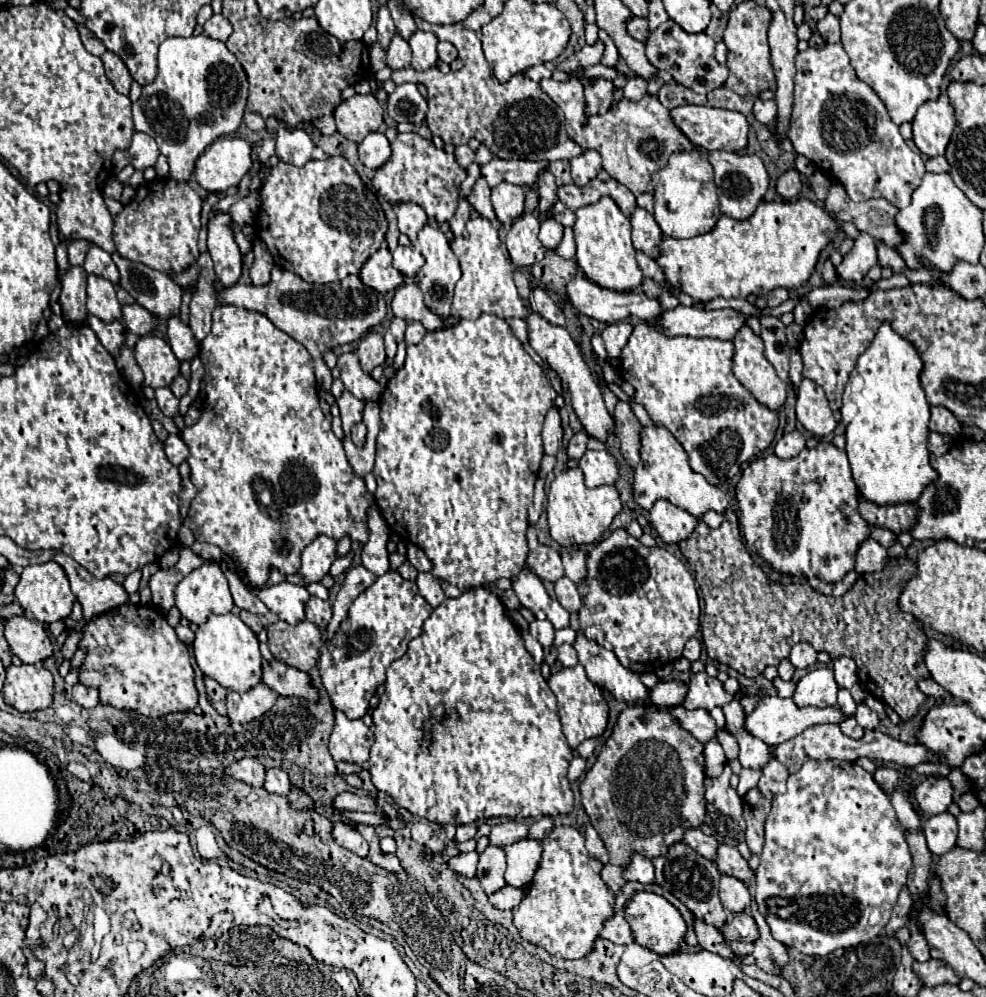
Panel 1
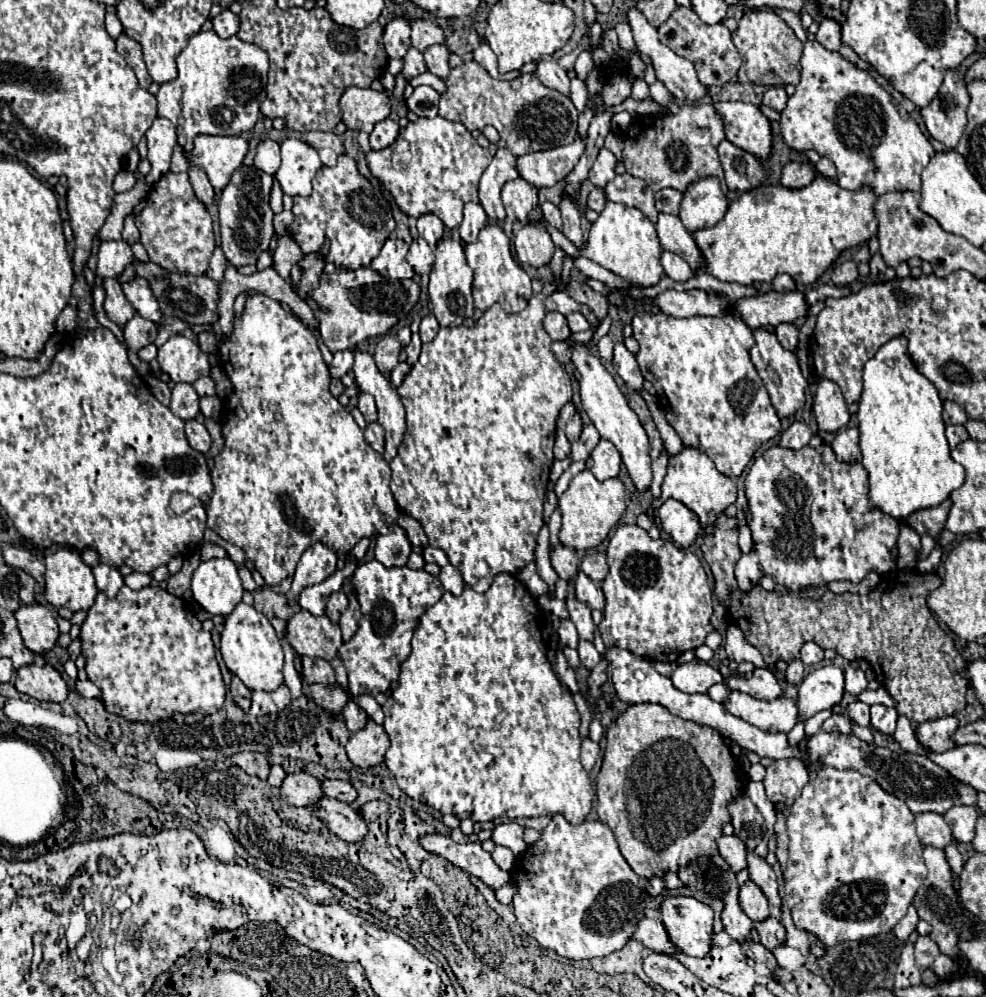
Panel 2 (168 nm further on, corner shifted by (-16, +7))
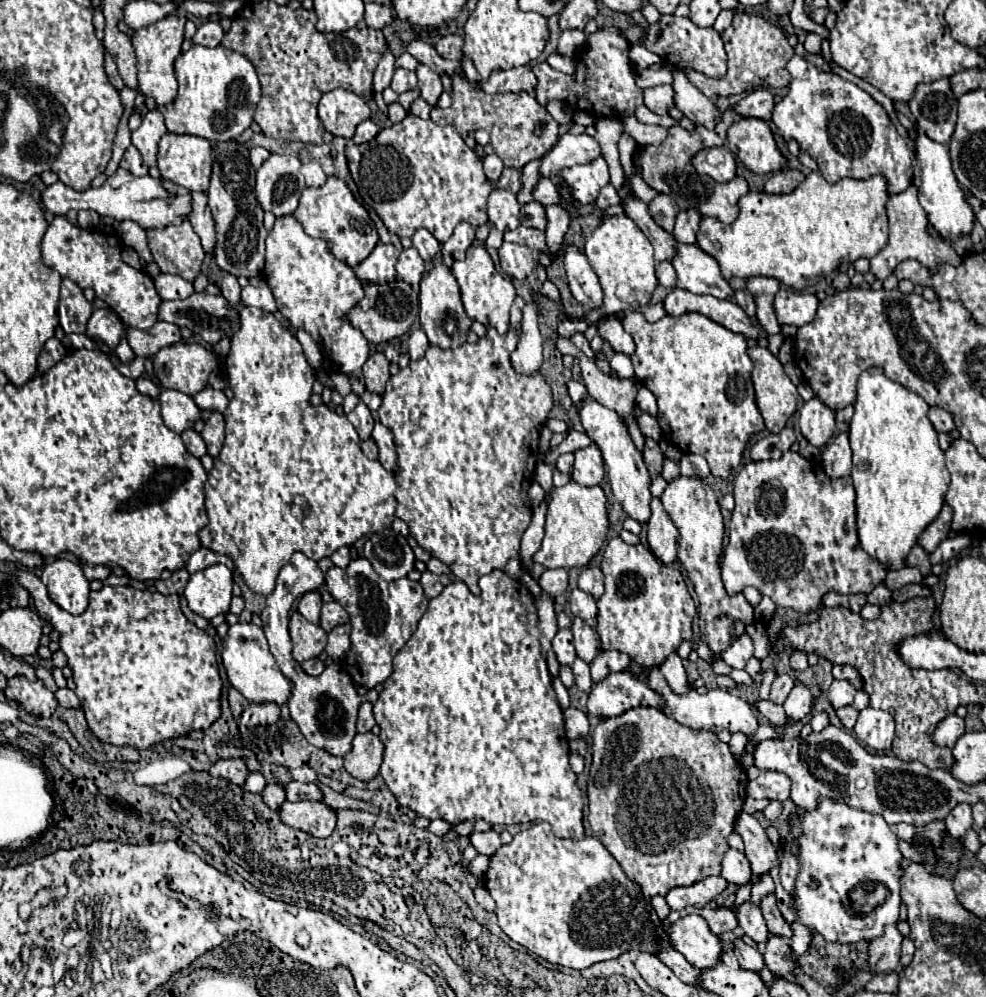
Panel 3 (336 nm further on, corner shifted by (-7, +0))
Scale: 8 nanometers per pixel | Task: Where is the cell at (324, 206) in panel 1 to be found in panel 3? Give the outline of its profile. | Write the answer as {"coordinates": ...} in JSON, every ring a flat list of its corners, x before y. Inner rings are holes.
{"coordinates":[[327,177,323,187,305,187,293,217,303,225,307,235,325,239,333,257,347,263,349,267,357,267,361,261,365,261,379,243,377,229,367,209,361,203,357,203,347,183,339,177]]}

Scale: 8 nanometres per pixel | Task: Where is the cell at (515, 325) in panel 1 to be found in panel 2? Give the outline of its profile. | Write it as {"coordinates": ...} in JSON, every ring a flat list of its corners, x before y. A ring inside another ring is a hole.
{"coordinates":[[548,312,544,318,544,328,552,340,568,340,572,334,568,328,566,316,562,316,560,312]]}

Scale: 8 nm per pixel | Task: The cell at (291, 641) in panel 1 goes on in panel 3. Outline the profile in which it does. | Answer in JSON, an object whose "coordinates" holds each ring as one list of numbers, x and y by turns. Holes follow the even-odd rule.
{"coordinates":[[299,613,291,615,289,635,293,641,293,659,299,663,319,657,325,651,327,633,321,627,317,627,315,623,309,623]]}

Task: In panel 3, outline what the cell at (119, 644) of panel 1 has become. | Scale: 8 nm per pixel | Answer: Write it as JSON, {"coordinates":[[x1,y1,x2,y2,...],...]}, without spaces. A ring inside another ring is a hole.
{"coordinates":[[17,571,17,581,31,593,39,617,49,621,61,633,59,645,73,669,73,681,77,685,75,693,81,699,89,729,101,741,147,749,153,743,181,737,191,729,207,729,221,715,221,677,215,641,193,623,187,625,177,595,165,597,159,591,139,591,135,587,103,587,91,591,87,611,75,617,49,599,47,587,35,573]]}

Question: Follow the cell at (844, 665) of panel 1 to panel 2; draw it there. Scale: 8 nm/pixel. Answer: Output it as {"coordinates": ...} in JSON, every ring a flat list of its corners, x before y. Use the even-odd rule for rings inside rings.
{"coordinates":[[850,662,850,666,848,666,846,672,844,672,844,678,846,678,846,686,844,686,846,694,858,696,858,694,862,694,862,692,866,690,868,680,866,680,864,672,858,668,856,662]]}

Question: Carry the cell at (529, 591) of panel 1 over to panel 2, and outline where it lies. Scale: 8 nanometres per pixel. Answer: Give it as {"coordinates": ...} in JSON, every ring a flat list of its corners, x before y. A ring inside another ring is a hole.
{"coordinates":[[567,598,566,607,570,610,570,620,576,624,578,632,580,632,580,638,582,640,594,640,594,622,592,622,592,616,590,616,590,608,586,604,578,601,576,598]]}

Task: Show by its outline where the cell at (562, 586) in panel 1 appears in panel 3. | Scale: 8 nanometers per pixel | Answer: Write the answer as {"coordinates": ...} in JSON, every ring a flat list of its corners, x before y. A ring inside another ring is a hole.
{"coordinates":[[573,589,571,591,571,597,569,597,569,607,571,607,571,613,575,617,581,617,581,619,593,619,597,615,597,605,595,605,595,599,593,595,581,591,581,589]]}

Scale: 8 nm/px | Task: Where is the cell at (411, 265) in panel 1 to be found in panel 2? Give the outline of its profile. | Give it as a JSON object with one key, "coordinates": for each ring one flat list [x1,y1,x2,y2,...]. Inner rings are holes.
{"coordinates":[[418,238,412,242,412,246,406,254,406,260,418,276,426,276,426,274,430,274,432,264,434,264,434,250,422,238]]}

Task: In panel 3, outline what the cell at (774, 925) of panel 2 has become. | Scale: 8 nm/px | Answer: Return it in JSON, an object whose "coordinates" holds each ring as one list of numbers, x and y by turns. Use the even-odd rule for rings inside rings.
{"coordinates":[[769,935,763,949,763,957,765,957,765,965,773,975,785,975,795,969,789,939,783,939,779,935]]}

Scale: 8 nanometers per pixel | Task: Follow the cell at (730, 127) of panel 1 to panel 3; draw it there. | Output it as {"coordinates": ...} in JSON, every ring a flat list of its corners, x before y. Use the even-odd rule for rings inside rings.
{"coordinates":[[741,119,733,123,727,129,727,147,753,173,771,173,785,163,777,151,769,123,761,119]]}

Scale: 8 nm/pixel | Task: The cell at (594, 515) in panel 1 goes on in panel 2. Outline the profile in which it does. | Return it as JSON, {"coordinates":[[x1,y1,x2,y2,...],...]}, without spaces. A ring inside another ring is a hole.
{"coordinates":[[590,470,576,474,570,480,568,490,558,500,558,512,562,514,562,528,558,532,560,544,572,550,592,550,602,544,610,530,624,514,624,484,618,478,610,480,596,480]]}

